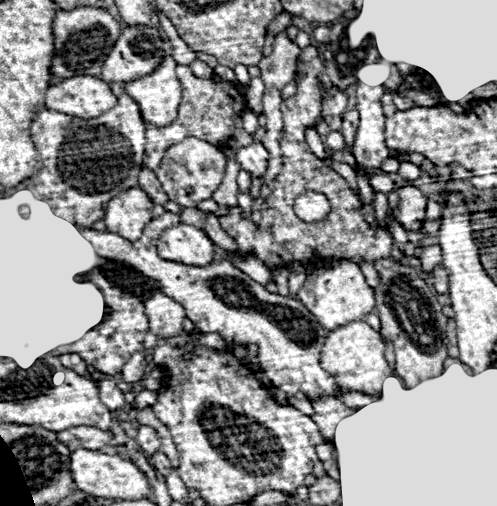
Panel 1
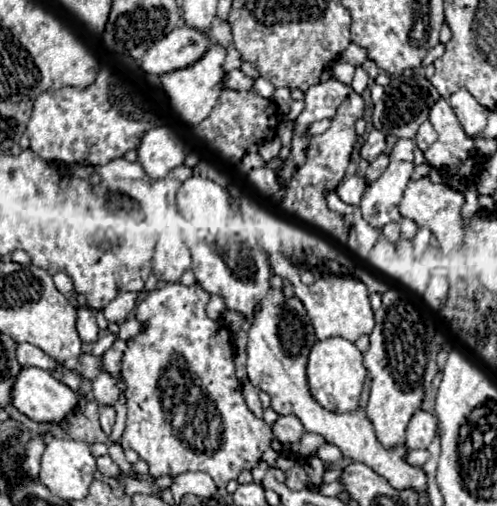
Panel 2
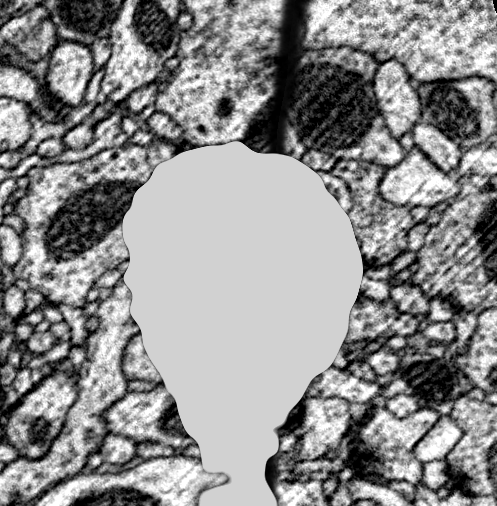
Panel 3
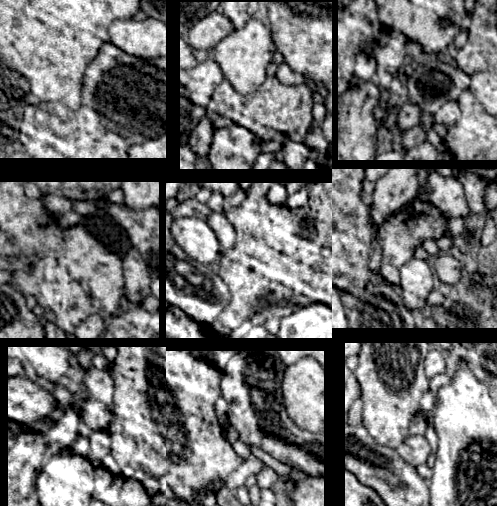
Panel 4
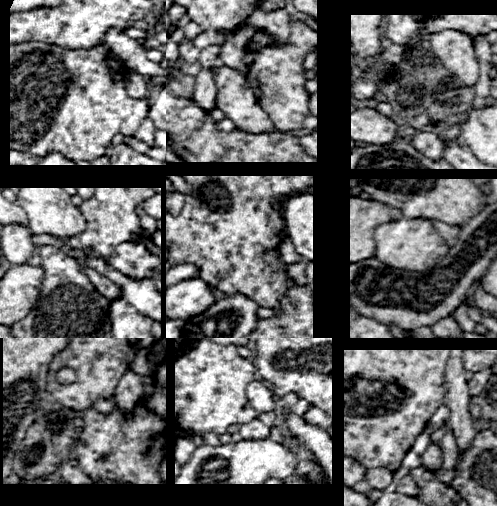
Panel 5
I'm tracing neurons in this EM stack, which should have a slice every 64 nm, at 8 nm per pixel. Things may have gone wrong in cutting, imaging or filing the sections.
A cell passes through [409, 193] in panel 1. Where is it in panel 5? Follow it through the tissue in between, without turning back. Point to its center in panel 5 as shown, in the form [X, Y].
[365, 125]

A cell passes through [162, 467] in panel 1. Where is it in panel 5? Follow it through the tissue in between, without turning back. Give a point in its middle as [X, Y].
[380, 478]

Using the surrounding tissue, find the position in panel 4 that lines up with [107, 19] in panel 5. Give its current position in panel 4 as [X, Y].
[416, 20]

